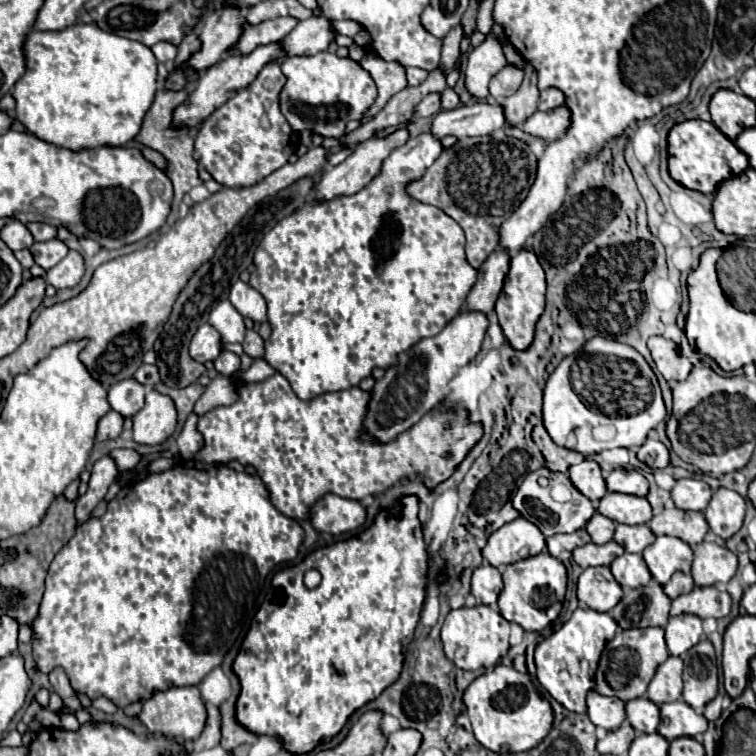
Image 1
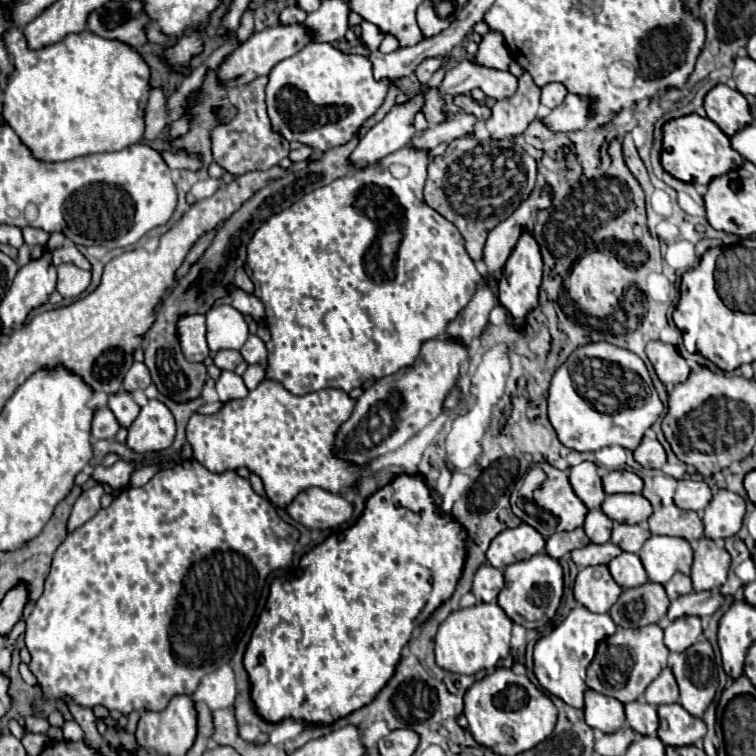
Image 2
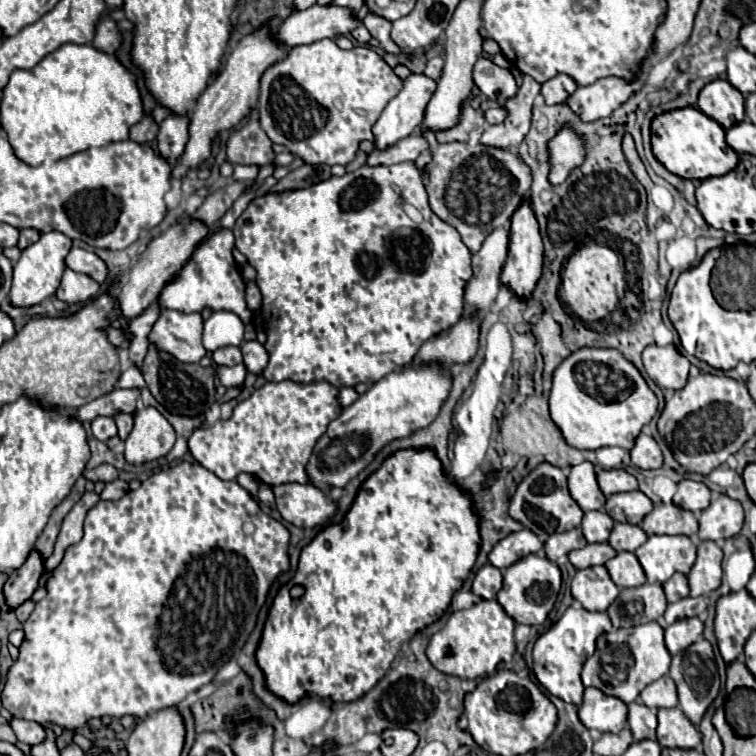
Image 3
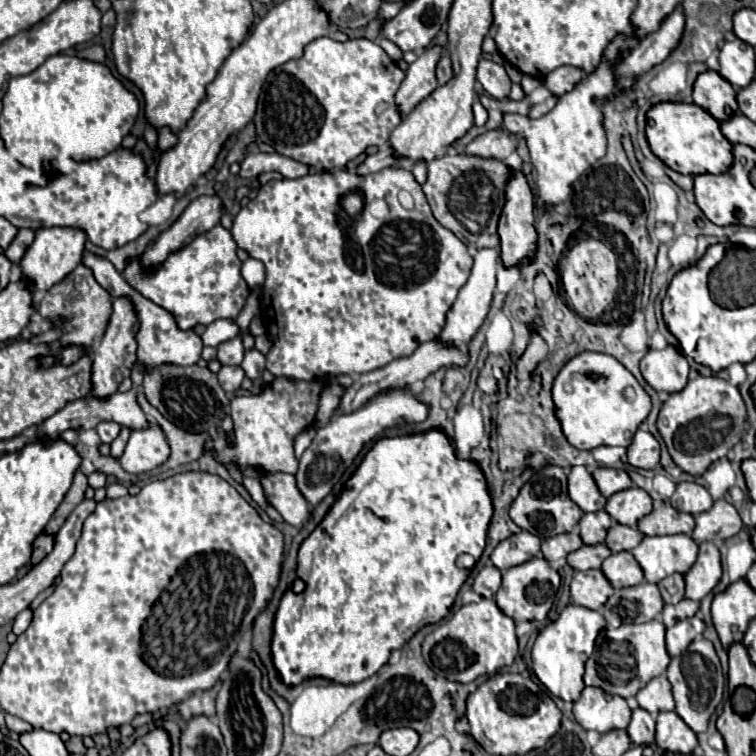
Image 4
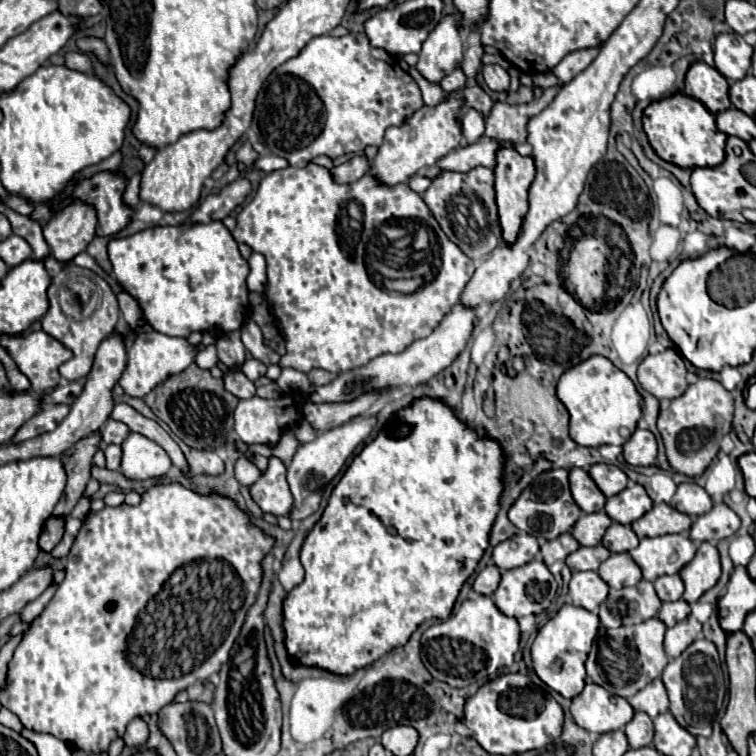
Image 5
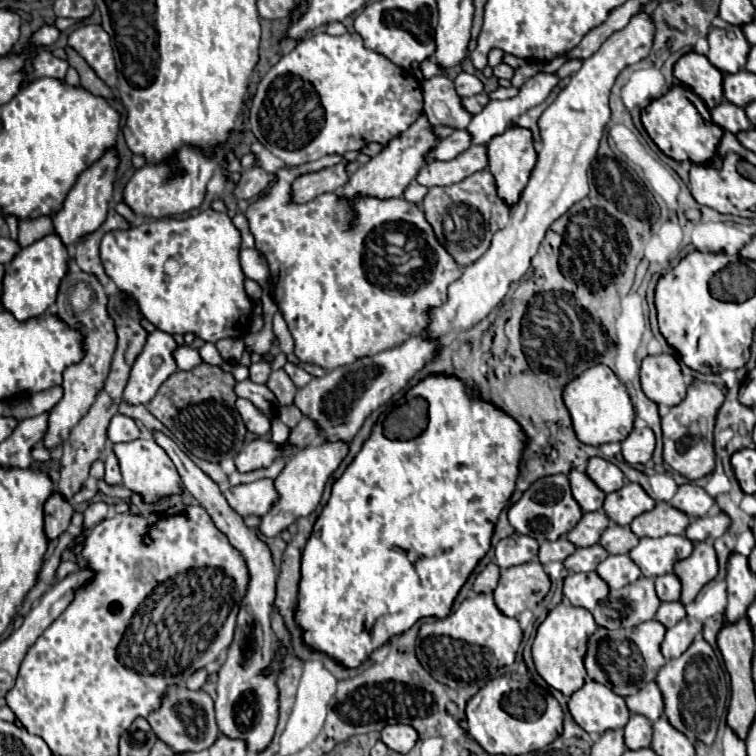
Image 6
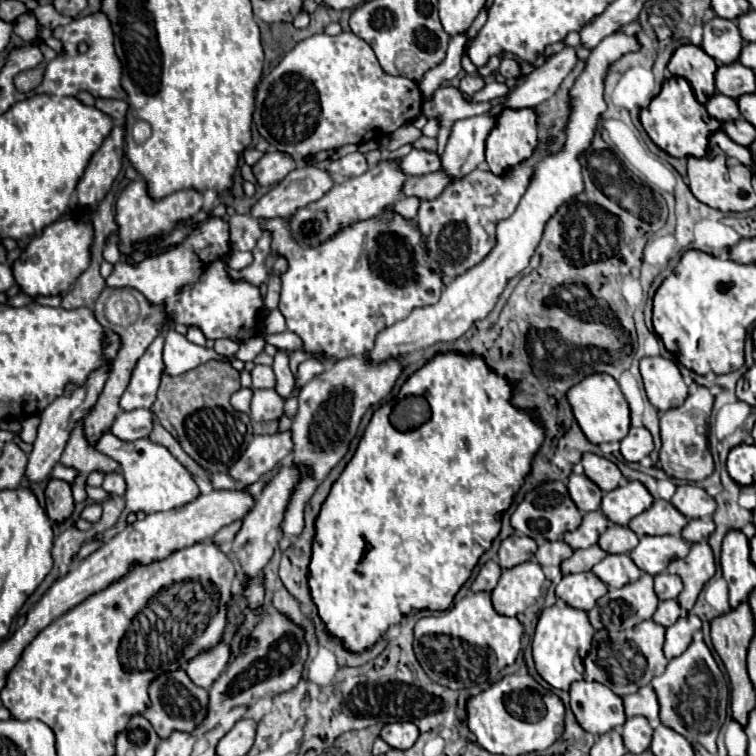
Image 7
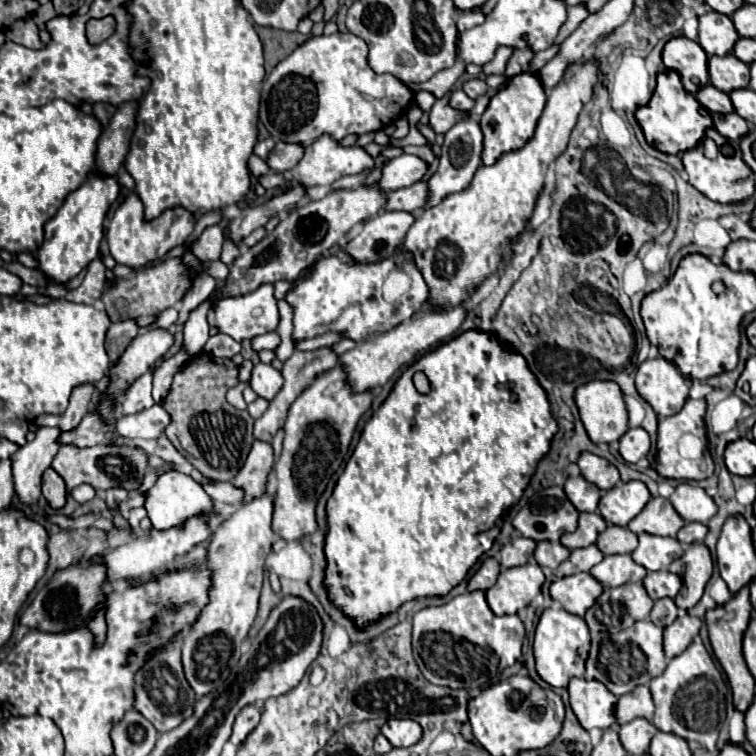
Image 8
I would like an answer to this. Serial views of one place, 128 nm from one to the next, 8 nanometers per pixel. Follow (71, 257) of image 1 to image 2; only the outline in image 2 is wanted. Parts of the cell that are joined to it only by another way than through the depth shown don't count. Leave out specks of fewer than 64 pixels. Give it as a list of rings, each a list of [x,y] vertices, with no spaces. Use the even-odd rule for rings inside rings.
[[[66,262],[62,266],[58,266],[58,284],[56,290],[64,296],[64,298],[72,298],[82,294],[90,284],[90,272],[82,270],[78,266],[74,266],[72,262]]]

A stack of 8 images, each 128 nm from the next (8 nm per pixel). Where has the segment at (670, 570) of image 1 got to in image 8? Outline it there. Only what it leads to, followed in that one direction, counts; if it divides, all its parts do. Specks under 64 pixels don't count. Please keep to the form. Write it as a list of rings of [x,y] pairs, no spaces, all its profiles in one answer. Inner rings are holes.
[[[640,534],[640,544],[632,552],[632,558],[636,564],[644,566],[650,572],[656,570],[668,570],[670,562],[680,558],[684,554],[684,548],[676,538],[670,536],[652,536],[652,534]]]

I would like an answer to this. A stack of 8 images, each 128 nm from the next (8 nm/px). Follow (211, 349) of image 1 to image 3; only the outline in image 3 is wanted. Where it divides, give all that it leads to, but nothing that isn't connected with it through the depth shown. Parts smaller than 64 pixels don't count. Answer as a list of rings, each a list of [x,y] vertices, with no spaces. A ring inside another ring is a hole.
[[[162,310],[150,332],[150,342],[170,352],[180,362],[200,362],[206,354],[202,346],[202,316],[180,310]]]

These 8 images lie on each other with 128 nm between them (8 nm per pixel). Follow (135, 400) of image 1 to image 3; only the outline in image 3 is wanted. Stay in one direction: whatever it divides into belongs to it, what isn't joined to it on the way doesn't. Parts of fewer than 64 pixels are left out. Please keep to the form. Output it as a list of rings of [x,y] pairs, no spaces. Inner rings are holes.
[[[114,414],[114,420],[118,426],[118,436],[124,440],[134,426],[134,414]]]

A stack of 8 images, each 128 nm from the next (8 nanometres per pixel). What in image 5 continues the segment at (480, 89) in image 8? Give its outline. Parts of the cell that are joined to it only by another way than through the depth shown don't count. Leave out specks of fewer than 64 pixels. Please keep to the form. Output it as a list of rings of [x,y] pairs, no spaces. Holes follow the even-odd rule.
[[[458,66],[458,68],[454,68],[446,78],[442,78],[442,80],[440,80],[440,86],[442,86],[442,90],[444,90],[444,92],[462,90],[462,88],[464,88],[464,84],[466,84],[466,76],[464,76],[464,72],[462,72],[462,68],[460,68],[460,66]]]

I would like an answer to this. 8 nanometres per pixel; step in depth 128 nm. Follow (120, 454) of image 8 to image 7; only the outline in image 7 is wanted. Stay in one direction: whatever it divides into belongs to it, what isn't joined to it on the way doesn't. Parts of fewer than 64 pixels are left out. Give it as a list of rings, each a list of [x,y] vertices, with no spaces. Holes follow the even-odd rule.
[[[80,420],[64,448],[64,454],[60,458],[60,462],[64,466],[74,466],[80,470],[80,476],[76,478],[74,486],[72,486],[72,492],[74,492],[74,500],[76,502],[84,502],[86,500],[86,490],[84,490],[84,482],[86,482],[86,476],[92,472],[92,470],[100,470],[100,472],[112,472],[112,470],[120,470],[118,462],[114,462],[112,458],[108,458],[106,454],[94,450],[88,446],[86,438],[83,434],[83,420]]]

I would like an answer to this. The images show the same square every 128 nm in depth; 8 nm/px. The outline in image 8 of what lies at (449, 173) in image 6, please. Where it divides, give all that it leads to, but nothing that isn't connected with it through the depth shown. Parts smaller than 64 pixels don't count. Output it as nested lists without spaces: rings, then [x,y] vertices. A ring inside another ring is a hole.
[[[414,182],[414,186],[406,186],[402,190],[394,190],[394,194],[388,194],[388,210],[408,210],[408,212],[420,212],[430,198],[428,182]]]

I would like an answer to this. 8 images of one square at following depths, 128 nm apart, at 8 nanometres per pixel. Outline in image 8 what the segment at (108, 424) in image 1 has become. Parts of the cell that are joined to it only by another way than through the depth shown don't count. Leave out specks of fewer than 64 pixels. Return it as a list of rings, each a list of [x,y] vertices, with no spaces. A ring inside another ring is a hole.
[[[154,404],[152,408],[146,408],[138,414],[122,416],[116,422],[114,430],[118,436],[130,438],[130,440],[136,440],[136,438],[152,440],[152,438],[158,438],[168,424],[170,424],[168,412],[160,404]]]

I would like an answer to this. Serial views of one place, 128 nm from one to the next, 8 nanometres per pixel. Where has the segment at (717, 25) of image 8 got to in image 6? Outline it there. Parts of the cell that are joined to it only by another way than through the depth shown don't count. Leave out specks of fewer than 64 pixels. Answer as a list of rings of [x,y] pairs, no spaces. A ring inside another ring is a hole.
[[[728,26],[724,30],[712,28],[708,34],[708,60],[722,74],[736,74],[746,66],[746,54],[750,52],[750,44],[740,26]]]

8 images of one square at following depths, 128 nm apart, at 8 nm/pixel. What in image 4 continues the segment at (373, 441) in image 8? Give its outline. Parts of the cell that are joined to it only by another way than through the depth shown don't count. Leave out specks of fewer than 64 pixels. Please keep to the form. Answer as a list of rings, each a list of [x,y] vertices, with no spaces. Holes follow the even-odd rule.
[[[430,430],[416,436],[396,436],[396,438],[382,438],[374,444],[374,448],[366,454],[354,476],[346,482],[344,492],[330,508],[326,518],[318,524],[318,528],[302,542],[298,550],[298,568],[296,574],[306,582],[306,590],[302,594],[284,594],[274,618],[274,634],[272,634],[272,662],[286,686],[298,686],[308,678],[326,678],[336,684],[352,686],[366,678],[372,678],[390,658],[390,652],[402,648],[408,638],[412,638],[420,628],[428,624],[440,622],[452,608],[454,598],[460,586],[468,578],[468,570],[456,566],[456,558],[460,554],[472,554],[476,560],[480,558],[486,546],[486,530],[492,518],[492,502],[486,490],[486,480],[480,468],[470,460],[460,460],[454,454],[452,444],[440,430]]]

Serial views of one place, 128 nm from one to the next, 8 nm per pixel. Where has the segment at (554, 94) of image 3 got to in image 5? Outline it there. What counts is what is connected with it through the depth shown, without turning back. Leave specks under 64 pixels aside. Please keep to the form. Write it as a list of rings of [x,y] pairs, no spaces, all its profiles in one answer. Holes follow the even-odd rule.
[[[598,48],[594,50],[576,50],[572,54],[568,54],[554,70],[552,74],[560,80],[560,84],[570,82],[574,76],[578,76],[582,70],[586,70],[586,66],[590,66],[590,62],[596,58]]]

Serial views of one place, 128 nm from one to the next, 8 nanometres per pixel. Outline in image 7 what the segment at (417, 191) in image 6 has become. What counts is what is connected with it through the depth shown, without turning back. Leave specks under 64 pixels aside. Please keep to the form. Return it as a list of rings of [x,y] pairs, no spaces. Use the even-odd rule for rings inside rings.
[[[398,198],[398,202],[394,204],[394,210],[398,214],[402,214],[404,218],[416,218],[416,212],[418,212],[418,206],[420,206],[420,200],[418,198]]]

